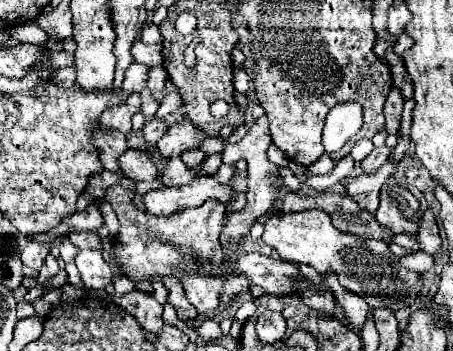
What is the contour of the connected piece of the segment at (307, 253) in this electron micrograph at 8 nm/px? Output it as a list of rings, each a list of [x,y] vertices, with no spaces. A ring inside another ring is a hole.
[[[302,210],[294,214],[278,216],[274,214],[264,224],[262,240],[270,244],[280,258],[294,264],[308,264],[316,268],[320,276],[334,272],[342,288],[362,298],[368,298],[370,308],[390,308],[398,312],[400,308],[414,306],[414,300],[424,296],[422,292],[422,272],[408,270],[400,266],[400,258],[390,252],[390,246],[384,240],[360,238],[344,234],[332,224],[332,216],[326,210]],[[406,298],[406,300],[404,300]],[[408,298],[412,298],[408,302]]]

